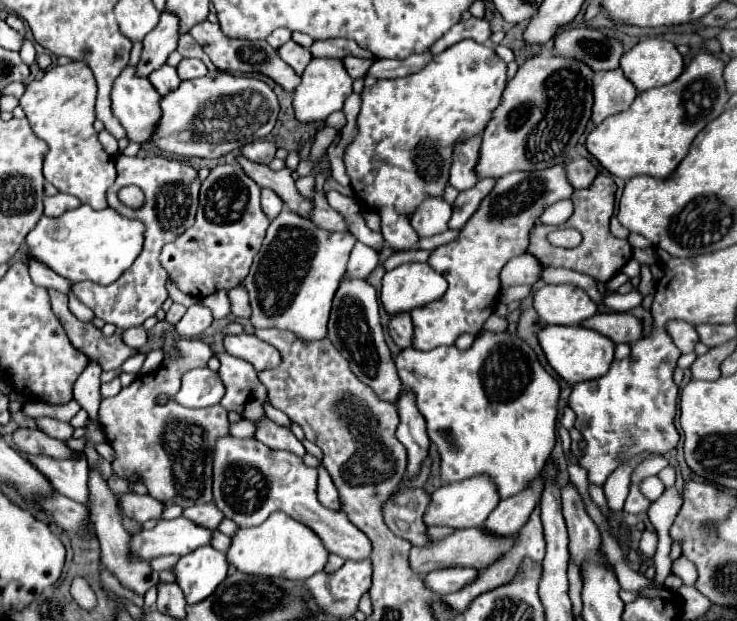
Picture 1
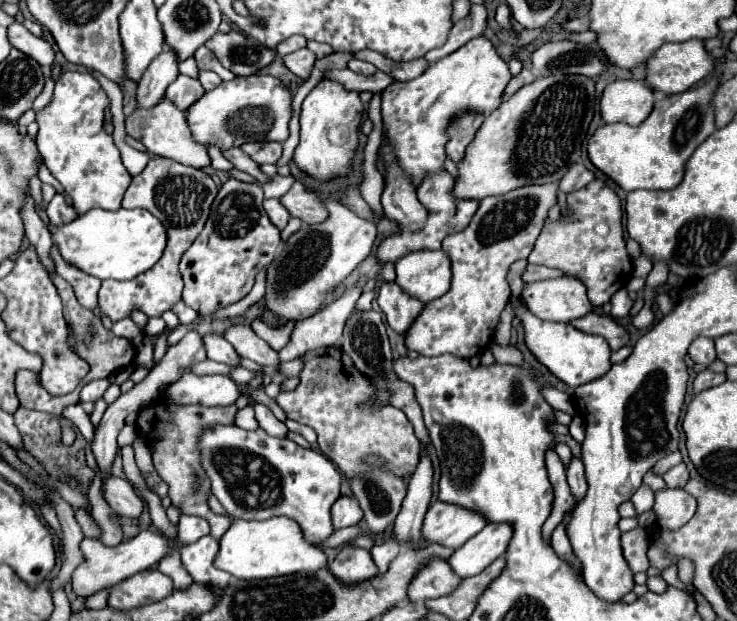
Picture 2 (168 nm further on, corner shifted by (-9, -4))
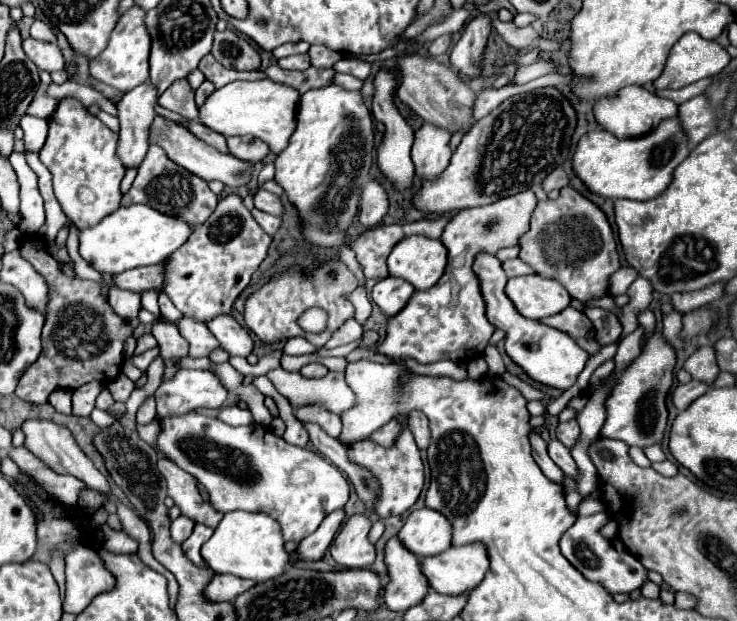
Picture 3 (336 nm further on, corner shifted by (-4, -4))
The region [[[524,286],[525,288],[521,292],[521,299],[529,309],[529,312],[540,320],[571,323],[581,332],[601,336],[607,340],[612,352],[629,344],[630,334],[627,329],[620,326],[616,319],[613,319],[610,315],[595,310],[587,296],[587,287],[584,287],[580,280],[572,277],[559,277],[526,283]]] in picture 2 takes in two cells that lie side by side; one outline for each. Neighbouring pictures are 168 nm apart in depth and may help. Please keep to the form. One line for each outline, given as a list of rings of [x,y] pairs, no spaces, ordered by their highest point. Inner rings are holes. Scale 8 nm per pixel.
[[[551,278],[524,286],[521,299],[540,320],[571,323],[595,310],[587,296],[587,287],[576,278]]]
[[[599,310],[588,312],[588,315],[573,319],[571,325],[591,335],[597,335],[607,340],[612,352],[627,346],[630,342],[627,329],[624,329],[616,319]]]

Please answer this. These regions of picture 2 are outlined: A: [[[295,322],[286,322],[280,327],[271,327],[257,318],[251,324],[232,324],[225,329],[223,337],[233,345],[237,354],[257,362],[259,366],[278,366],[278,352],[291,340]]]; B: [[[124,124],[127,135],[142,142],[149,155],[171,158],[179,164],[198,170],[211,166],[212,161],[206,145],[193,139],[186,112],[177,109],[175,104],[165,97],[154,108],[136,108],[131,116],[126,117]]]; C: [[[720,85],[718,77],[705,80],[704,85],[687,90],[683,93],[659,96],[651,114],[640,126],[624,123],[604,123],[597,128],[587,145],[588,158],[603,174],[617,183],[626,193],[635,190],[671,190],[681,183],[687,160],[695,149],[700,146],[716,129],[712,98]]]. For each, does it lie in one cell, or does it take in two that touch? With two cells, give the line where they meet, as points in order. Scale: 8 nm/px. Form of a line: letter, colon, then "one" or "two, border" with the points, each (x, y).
A: two, border (250, 324), (250, 327), (277, 352)
B: one
C: one

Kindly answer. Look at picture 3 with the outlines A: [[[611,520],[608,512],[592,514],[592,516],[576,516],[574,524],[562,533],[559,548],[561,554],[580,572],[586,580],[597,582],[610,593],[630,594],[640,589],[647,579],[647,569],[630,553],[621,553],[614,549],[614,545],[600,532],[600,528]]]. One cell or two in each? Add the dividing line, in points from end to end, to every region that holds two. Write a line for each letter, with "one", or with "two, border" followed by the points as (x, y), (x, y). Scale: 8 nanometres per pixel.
A: one

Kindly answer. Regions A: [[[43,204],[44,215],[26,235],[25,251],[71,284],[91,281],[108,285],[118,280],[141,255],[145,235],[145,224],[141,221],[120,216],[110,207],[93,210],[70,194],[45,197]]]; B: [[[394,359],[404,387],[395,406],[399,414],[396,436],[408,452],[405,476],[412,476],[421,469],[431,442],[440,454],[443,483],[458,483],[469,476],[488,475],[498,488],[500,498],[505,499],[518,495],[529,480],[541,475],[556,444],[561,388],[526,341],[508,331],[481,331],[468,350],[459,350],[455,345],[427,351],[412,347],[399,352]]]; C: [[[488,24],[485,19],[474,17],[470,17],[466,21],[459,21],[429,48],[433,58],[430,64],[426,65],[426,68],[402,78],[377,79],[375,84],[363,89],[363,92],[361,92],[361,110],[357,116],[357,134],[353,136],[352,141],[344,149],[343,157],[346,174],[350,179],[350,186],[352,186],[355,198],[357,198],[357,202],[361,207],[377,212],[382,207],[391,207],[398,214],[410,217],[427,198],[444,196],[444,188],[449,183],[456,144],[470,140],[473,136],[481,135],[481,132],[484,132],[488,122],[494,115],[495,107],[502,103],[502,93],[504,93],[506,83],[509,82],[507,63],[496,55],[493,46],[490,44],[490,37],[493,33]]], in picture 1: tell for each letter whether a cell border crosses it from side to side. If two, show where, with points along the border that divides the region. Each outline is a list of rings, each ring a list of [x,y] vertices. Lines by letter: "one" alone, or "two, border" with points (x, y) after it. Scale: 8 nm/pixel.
A: two, border (80, 205), (67, 209), (57, 216), (44, 215)
B: two, border (404, 388), (414, 394), (414, 403), (424, 418), (426, 433), (431, 441)
C: two, border (489, 44), (466, 38), (453, 43), (441, 52), (433, 55)

